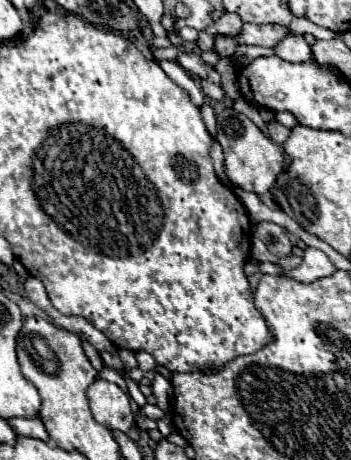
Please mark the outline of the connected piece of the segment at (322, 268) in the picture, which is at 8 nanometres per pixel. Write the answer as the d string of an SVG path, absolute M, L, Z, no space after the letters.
M305 248L303 262L293 270L285 270L287 276L299 282L315 282L319 278L331 276L333 272L335 272L335 266L331 264L331 260L321 250L315 250L315 248Z

